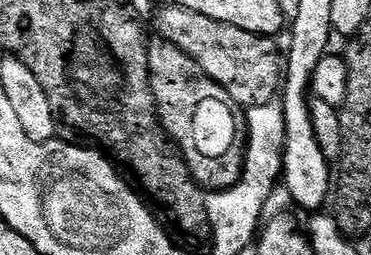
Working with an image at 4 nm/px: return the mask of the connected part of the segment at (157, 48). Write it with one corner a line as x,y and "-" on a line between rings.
156,38
149,43
148,69
160,125
180,147
192,177
201,188
212,192
234,187
244,173
244,152
248,148
248,126
240,105
204,73
190,54
169,40

